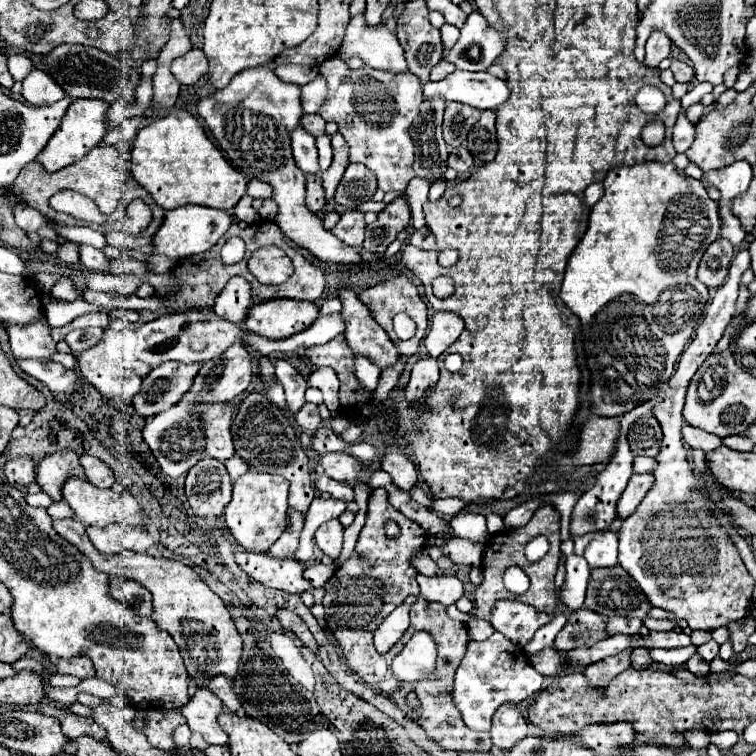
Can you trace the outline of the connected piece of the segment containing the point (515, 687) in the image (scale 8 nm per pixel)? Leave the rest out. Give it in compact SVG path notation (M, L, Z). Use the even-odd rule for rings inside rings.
M493 633L493 637L489 637L487 641L467 643L467 653L459 669L455 671L451 699L453 705L459 709L465 725L469 725L475 731L489 731L491 717L503 701L519 703L531 697L541 687L543 687L543 675L533 669L529 659L523 655L523 649L507 641L503 635Z

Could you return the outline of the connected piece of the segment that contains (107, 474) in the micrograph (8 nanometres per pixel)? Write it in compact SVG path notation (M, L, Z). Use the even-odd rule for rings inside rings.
M81 455L81 465L85 469L85 477L97 485L97 487L111 487L113 485L113 473L111 469L97 457L91 455Z

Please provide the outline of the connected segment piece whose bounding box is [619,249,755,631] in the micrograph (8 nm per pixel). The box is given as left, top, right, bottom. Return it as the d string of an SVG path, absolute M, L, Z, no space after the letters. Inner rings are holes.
M747 249L739 251L731 261L727 281L713 293L711 303L705 307L703 323L699 325L695 339L679 357L677 371L669 379L669 389L665 391L665 401L653 411L663 427L661 453L657 455L659 467L653 471L655 487L619 529L619 565L639 583L651 605L673 611L677 617L685 619L691 629L703 631L711 631L715 627L727 625L729 621L743 619L751 603L755 579L749 575L737 553L737 547L731 543L695 489L693 471L681 441L681 411L691 377L707 359L707 355L711 355L727 325L731 323L731 317L735 315L739 277L745 269L749 269Z

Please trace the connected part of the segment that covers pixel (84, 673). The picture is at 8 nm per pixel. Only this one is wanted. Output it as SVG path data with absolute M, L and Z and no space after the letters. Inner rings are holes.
M77 655L71 659L59 659L57 673L67 673L67 675L75 675L79 679L87 679L87 677L95 675L95 669L93 669L93 663L89 657Z

